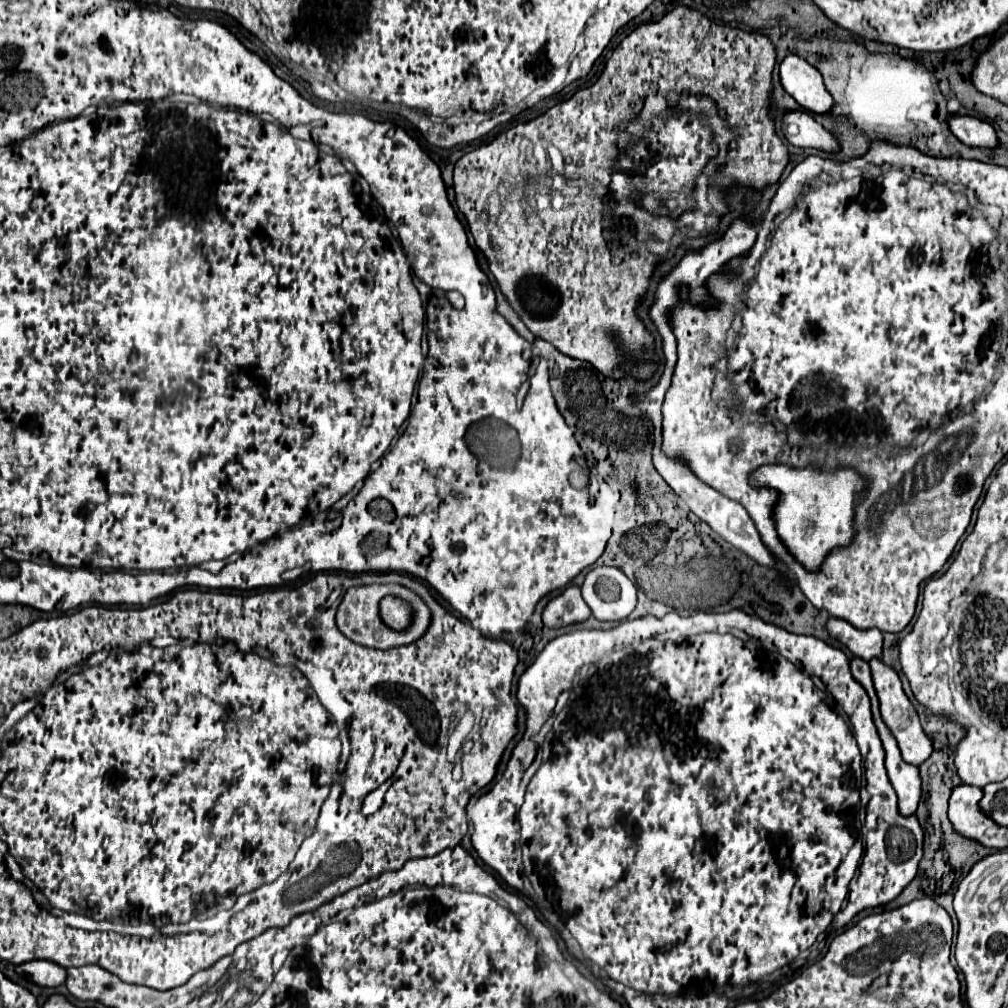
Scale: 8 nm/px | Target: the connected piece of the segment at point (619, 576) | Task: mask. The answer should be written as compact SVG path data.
M595 567L587 573L581 591L599 621L623 621L637 605L635 585L615 567Z

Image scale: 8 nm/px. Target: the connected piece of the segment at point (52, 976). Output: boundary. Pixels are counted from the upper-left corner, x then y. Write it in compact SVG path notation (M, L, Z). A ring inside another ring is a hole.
M33 961L33 963L23 963L17 965L15 971L21 975L27 975L29 981L33 981L39 987L57 987L65 983L65 969L57 967L57 963L49 961Z

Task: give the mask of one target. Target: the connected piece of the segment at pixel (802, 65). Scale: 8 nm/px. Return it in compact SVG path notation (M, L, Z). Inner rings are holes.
M787 55L781 63L783 89L809 113L829 113L835 105L831 93L825 89L821 73L803 57Z

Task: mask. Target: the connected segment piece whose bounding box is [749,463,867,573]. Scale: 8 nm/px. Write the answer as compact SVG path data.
M761 465L757 467L751 475L749 475L749 483L753 487L769 487L775 489L779 493L779 499L773 507L773 521L775 521L775 529L777 535L781 539L781 543L787 547L787 551L793 555L795 561L799 561L807 571L819 571L825 557L837 549L837 547L849 547L853 537L855 537L855 507L859 501L859 495L865 493L867 489L867 481L863 479L863 475L859 475L855 469L851 467L843 467L843 469L835 469L835 471L819 471L811 465L797 469L797 467L789 467L789 465Z

